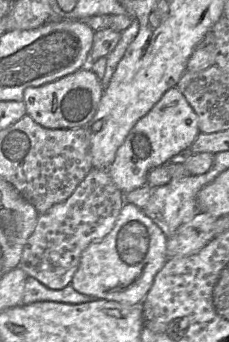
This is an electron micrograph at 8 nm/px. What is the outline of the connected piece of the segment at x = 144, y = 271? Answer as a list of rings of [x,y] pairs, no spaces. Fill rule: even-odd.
[[[125,202],[113,229],[103,239],[91,243],[81,254],[71,286],[94,299],[134,305],[142,303],[167,257],[167,237],[143,211]]]

